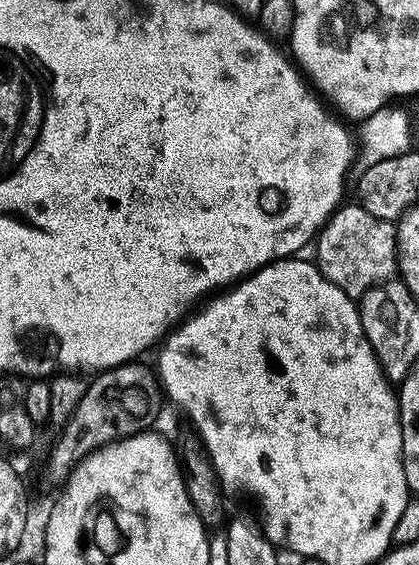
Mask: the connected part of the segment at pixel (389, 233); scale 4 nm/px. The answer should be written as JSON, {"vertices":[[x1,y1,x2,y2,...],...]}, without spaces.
{"vertices":[[358,205,347,206,340,206,319,232,313,259,323,278,337,285,350,299,359,301,367,291,396,278,396,224,390,219,373,217,373,213]]}

